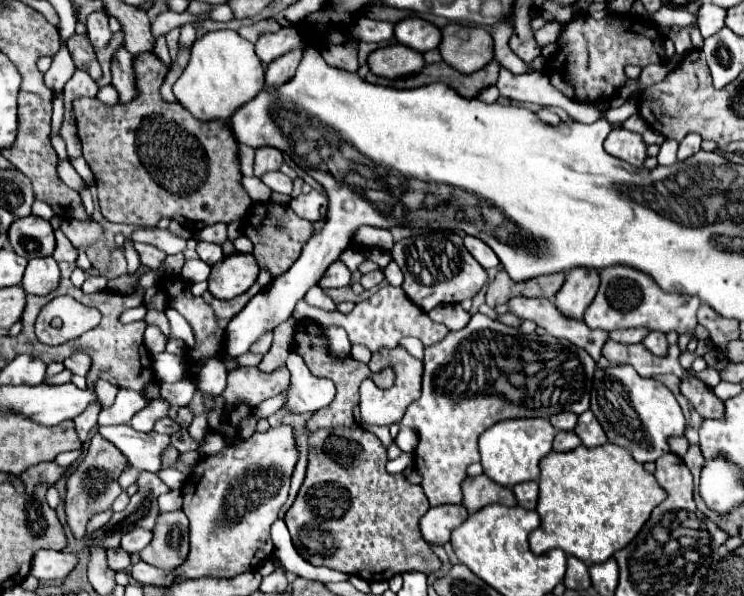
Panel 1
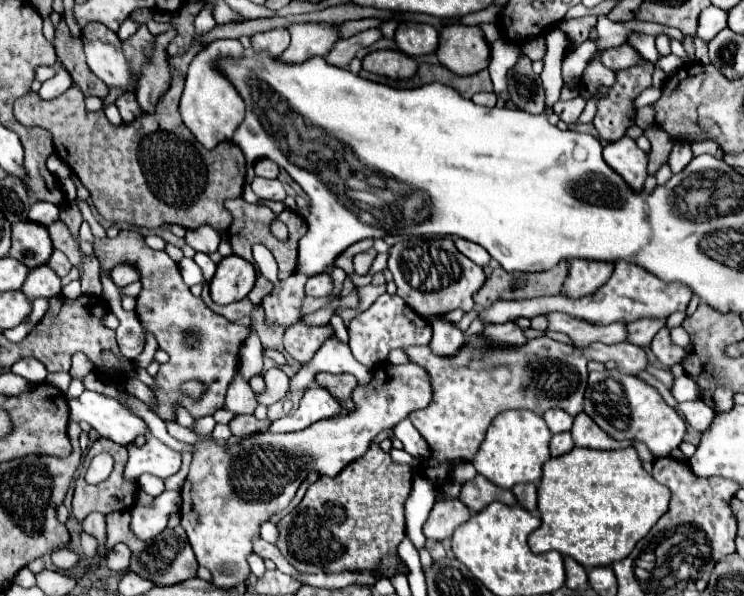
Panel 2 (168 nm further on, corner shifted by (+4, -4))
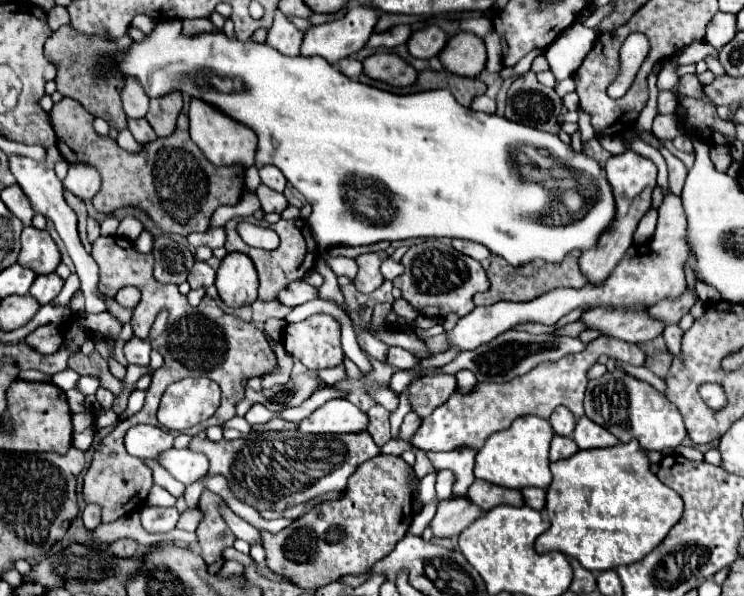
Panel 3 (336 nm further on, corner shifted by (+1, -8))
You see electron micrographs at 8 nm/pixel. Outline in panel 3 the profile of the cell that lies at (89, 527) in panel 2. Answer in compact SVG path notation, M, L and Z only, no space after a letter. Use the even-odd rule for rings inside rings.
M85 505L83 523L87 529L95 529L101 523L101 509L97 509L95 505Z

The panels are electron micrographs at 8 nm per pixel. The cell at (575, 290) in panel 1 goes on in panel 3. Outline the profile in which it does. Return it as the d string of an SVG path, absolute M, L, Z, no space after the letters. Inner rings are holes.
M625 151L621 155L609 157L609 161L605 163L605 175L617 199L617 219L613 221L613 227L609 227L609 231L601 237L601 243L597 243L593 251L583 251L579 257L581 273L587 277L591 285L603 283L613 273L613 267L617 267L617 263L623 259L625 251L633 243L633 233L639 225L639 219L651 207L651 191L657 181L657 167L653 161L637 155L635 151Z

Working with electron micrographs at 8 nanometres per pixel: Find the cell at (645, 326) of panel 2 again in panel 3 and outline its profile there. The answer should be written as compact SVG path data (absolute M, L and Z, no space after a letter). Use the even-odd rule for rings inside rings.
M687 291L685 295L681 295L681 299L673 299L673 301L657 303L657 307L649 307L649 315L661 321L663 325L677 325L679 319L693 307L693 303L695 303L695 295Z

